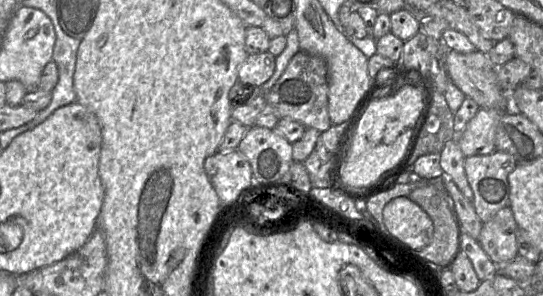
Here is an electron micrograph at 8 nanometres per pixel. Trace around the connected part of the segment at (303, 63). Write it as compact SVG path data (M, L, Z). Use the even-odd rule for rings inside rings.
M304 51L297 52L268 92L263 92L267 104L276 110L279 118L291 118L306 128L320 132L333 124L328 113L329 69L324 58Z

